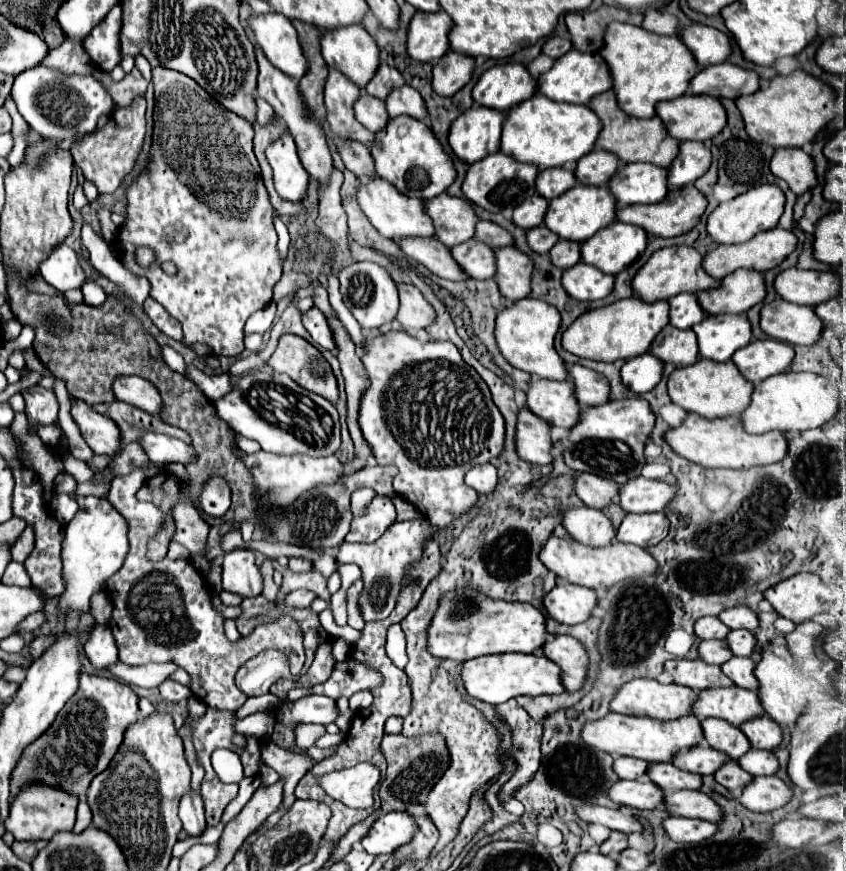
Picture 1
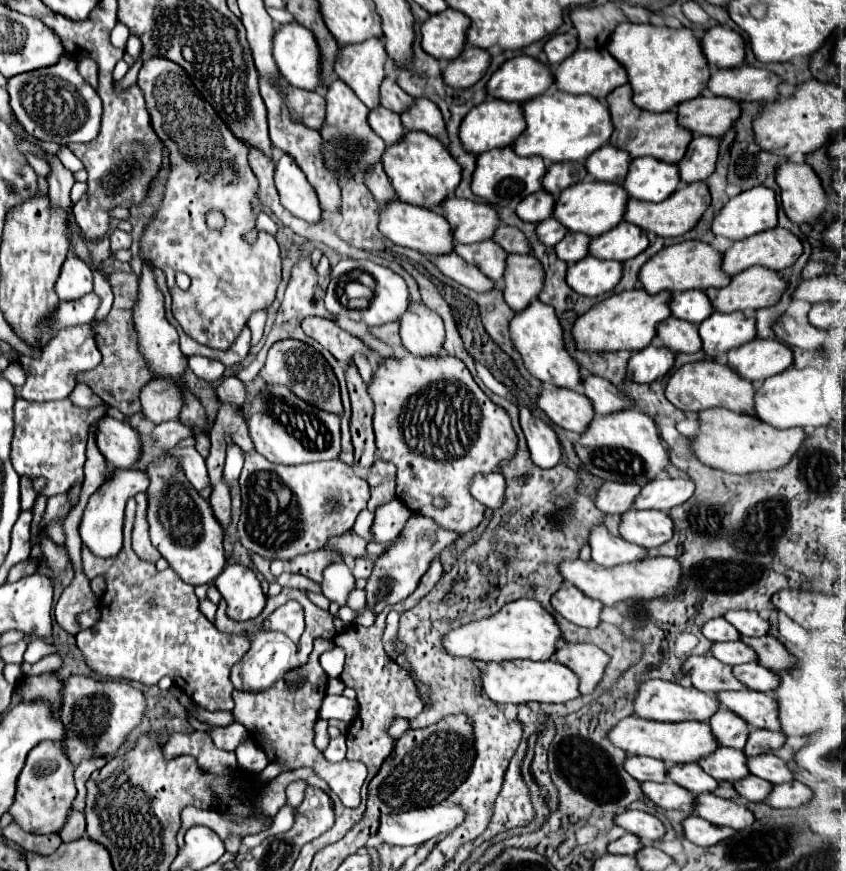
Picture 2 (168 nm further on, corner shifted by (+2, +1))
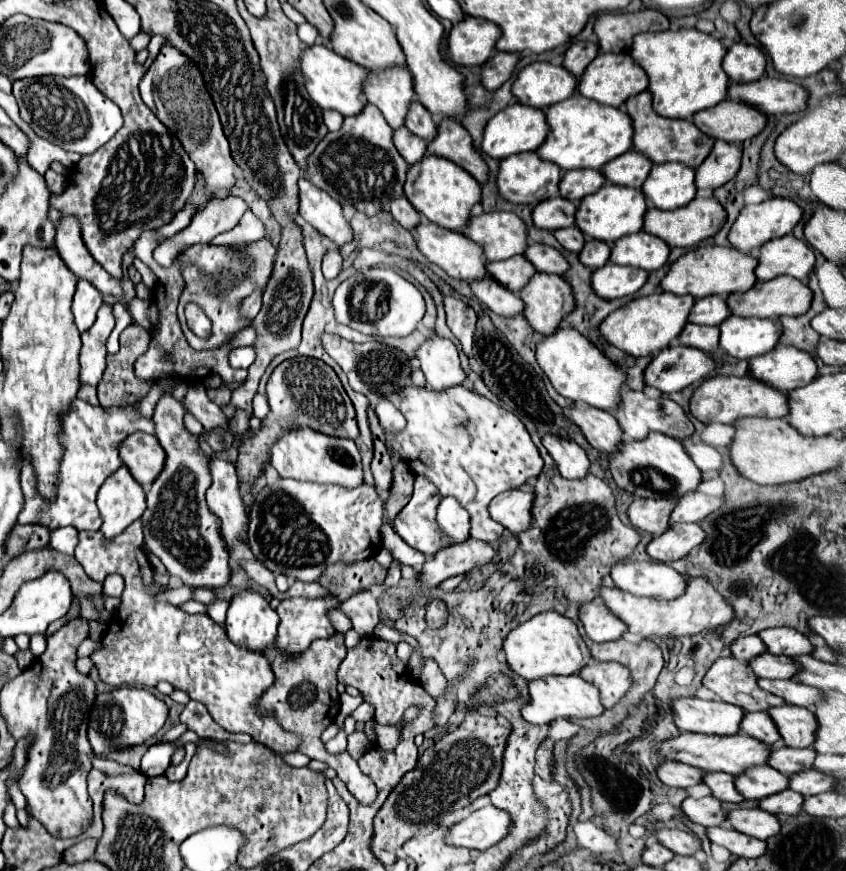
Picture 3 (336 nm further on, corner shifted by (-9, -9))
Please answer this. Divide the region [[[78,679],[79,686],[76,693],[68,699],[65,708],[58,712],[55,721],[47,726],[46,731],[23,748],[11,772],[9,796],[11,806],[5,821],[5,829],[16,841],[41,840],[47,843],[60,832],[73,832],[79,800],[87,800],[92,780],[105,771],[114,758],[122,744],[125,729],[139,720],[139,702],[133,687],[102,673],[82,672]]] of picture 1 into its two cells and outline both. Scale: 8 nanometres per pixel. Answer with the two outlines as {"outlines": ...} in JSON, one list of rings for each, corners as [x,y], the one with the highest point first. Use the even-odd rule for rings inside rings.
{"outlines":[[[[82,672],[78,690],[55,721],[33,743],[23,748],[11,772],[9,802],[31,785],[48,786],[87,800],[96,775],[106,770],[122,744],[128,725],[139,720],[139,702],[133,687],[108,674]]],[[[31,785],[18,794],[14,802],[10,804],[9,814],[5,821],[6,831],[10,832],[16,841],[41,840],[47,843],[60,832],[73,832],[79,798],[48,786]]]]}

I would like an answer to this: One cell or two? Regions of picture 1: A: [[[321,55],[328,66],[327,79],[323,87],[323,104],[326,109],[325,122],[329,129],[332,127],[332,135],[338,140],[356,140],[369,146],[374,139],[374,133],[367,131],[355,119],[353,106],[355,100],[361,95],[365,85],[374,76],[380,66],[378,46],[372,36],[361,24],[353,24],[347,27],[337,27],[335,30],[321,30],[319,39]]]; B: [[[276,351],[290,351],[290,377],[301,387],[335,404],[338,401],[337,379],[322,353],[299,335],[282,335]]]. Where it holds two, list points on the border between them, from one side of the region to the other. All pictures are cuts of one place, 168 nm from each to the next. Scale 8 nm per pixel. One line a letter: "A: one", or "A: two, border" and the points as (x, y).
A: two, border (329, 67), (332, 66), (339, 70), (361, 90)
B: one

